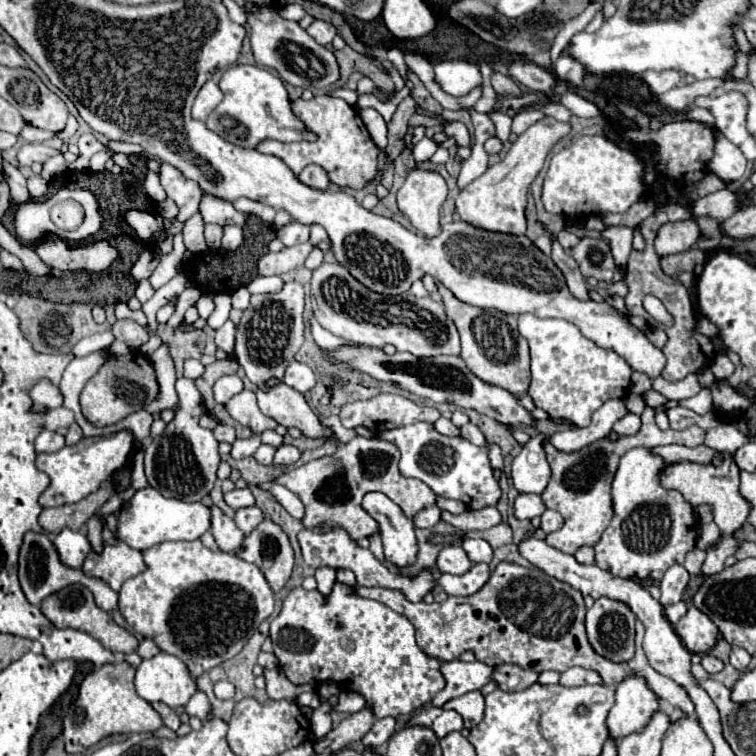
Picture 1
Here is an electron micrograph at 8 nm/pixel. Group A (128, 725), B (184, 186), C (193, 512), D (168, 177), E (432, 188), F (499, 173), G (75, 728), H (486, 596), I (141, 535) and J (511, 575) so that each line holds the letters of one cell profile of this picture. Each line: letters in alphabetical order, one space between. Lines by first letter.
A G
B D
C I
E
F
H J

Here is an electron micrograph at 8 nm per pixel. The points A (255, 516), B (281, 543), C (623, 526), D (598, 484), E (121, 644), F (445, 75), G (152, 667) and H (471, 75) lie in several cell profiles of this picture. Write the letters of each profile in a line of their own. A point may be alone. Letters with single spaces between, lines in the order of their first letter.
A
B
C
D
E
F H
G

